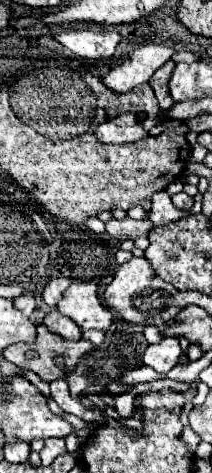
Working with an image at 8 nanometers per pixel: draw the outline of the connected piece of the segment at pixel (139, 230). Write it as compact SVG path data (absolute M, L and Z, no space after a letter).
M130 217L122 219L122 221L116 221L116 219L110 219L106 223L106 233L110 237L148 237L148 233L154 229L154 223L152 221L134 221Z

